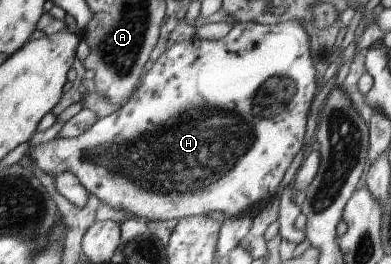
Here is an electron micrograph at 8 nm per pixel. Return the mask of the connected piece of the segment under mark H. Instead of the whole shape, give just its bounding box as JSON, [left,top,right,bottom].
[27,20,316,221]

